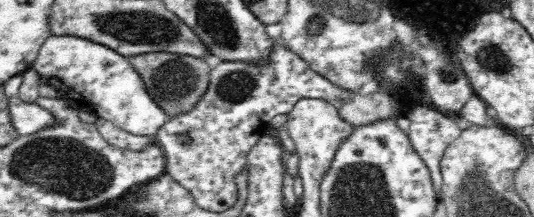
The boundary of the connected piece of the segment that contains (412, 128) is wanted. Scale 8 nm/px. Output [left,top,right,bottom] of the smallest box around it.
[404,106,460,197]

